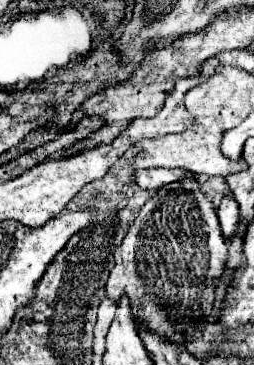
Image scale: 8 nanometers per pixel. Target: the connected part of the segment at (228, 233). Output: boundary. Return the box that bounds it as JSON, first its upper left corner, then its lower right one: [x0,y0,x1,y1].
[218,197,238,241]

